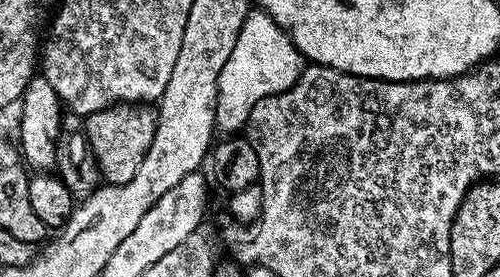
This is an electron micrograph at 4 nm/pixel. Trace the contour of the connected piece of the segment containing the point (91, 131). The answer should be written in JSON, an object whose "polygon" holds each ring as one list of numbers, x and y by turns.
{"polygon":[[117,103,86,116,85,142,99,168,100,176,108,184,133,181,149,145,153,145,157,111,154,106,138,103]]}

